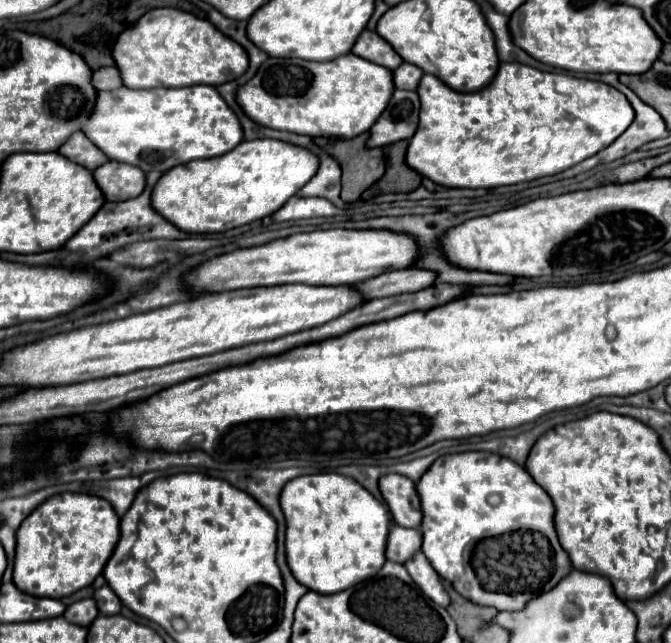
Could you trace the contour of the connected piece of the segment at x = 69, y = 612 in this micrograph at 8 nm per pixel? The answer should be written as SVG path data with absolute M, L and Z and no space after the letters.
M82 599L72 603L66 611L64 611L64 619L82 627L88 627L98 615L98 607L94 599Z

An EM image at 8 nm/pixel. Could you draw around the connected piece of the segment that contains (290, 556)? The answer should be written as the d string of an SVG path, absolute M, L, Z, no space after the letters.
M338 473L302 475L288 481L280 493L286 519L286 563L298 583L316 593L338 593L358 585L384 565L390 515L384 503L358 481Z

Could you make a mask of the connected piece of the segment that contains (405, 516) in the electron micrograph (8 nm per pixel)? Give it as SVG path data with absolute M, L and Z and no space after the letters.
M398 473L380 477L380 493L390 509L390 515L400 527L418 527L422 521L420 499L416 493L416 485Z

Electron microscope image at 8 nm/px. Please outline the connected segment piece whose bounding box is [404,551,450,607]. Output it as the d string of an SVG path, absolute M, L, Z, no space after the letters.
M420 551L414 553L414 555L404 563L404 567L406 567L408 575L412 577L412 581L422 589L422 593L424 593L427 599L434 601L434 603L440 605L440 607L448 607L450 597L448 597L444 585L440 583L438 573L430 567L428 559L426 559Z

